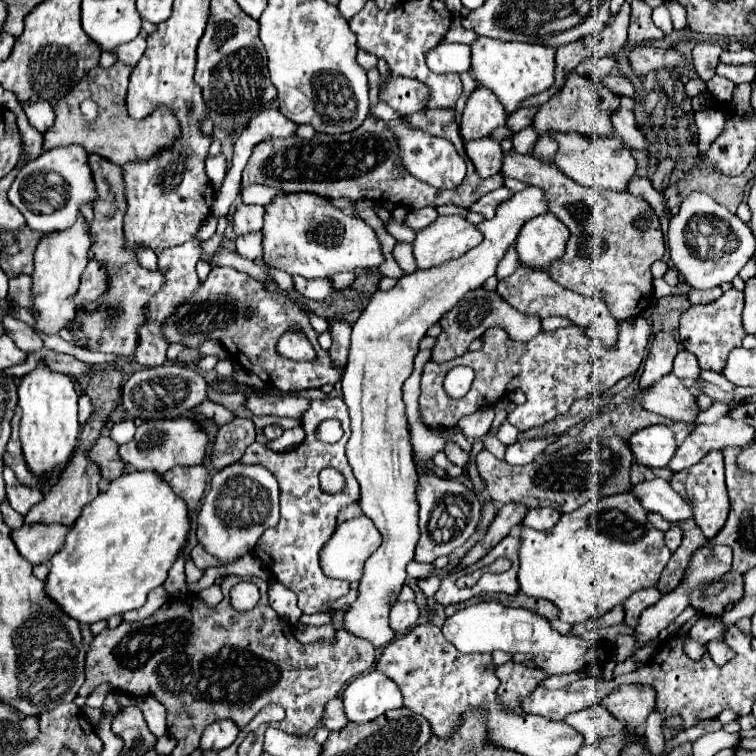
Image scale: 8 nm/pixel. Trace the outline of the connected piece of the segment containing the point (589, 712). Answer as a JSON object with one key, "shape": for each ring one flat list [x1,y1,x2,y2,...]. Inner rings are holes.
{"shape":[[592,705,580,713,572,713,566,717,566,723,584,735,586,745,602,737,620,735,626,729,626,725,620,723,604,705]]}

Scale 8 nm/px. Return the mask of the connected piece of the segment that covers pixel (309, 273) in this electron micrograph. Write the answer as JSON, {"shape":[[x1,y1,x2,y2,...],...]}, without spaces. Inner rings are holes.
{"shape":[[290,193,266,205,264,261,280,271,302,277,332,277,342,271,378,269,384,263,382,245,370,225,344,215,316,193]]}

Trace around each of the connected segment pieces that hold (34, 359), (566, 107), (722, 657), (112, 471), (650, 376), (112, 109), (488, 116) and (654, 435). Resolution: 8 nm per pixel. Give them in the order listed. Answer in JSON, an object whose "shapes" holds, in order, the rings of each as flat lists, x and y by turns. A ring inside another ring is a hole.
{"shapes":[[[42,347,40,350,34,351,34,353,28,353,22,363,18,363,18,365,14,365,14,367,8,367,8,369,4,369,2,373,12,375,12,377,22,377,22,373,32,371,42,360,53,371,66,373,66,375,76,377,76,379,80,379,80,377,84,377,86,373,92,371,92,365,90,365,90,363,84,363,84,361,72,357,72,355,58,353,54,350]],[[572,71,572,77,568,77,568,85,560,91,558,97,552,97,540,113,534,117,534,129,536,133,580,133,586,137,612,137,614,135,614,125,610,121,612,113,620,107,620,97,612,93,608,87,594,83,590,77,582,77]],[[722,639,710,641,708,647,710,647,710,653,712,653,712,659,716,659,718,665,722,665,726,659,732,657,732,649,728,649,728,647,722,643]],[[98,437,86,453,94,463,98,463,98,467,102,467,100,471,104,479,118,479,122,475,124,463,118,457,118,445,110,437]],[[658,331,652,337,648,357,644,361,644,371,640,377,640,389,650,389,656,381,672,373,672,361,678,355,678,341,670,331]],[[114,63,112,67,94,67,80,85,76,85,66,97,54,103,56,121,52,129,44,133,44,149,62,147,62,145,82,145,88,153,98,153,104,159,126,165,130,161,148,161,170,149,180,139,180,121,176,113,160,105,142,121,134,121,126,111,126,87,134,65]],[[484,85,474,89,466,101,466,109,462,115,462,129,460,129,462,137,464,139,488,137,492,129,504,123,506,123,506,113,496,93]],[[650,425,628,439,634,459,646,467,666,467,676,451,674,433,666,425]]]}

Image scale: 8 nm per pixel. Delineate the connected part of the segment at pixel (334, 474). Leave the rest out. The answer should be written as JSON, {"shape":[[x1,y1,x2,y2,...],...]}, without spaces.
{"shape":[[324,469,320,473,320,487,327,493,337,493,344,489,344,475,336,469]]}

